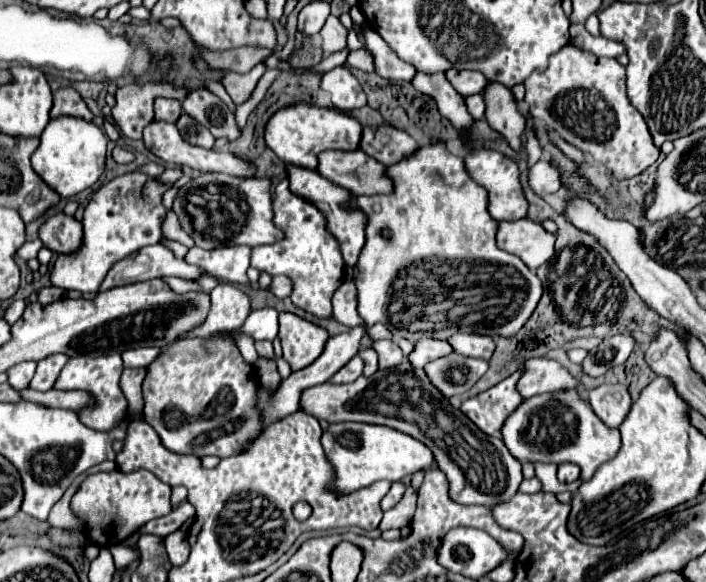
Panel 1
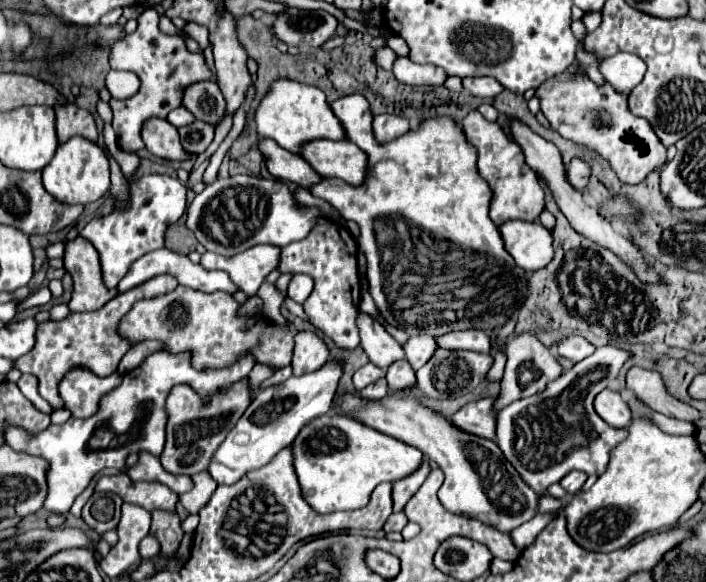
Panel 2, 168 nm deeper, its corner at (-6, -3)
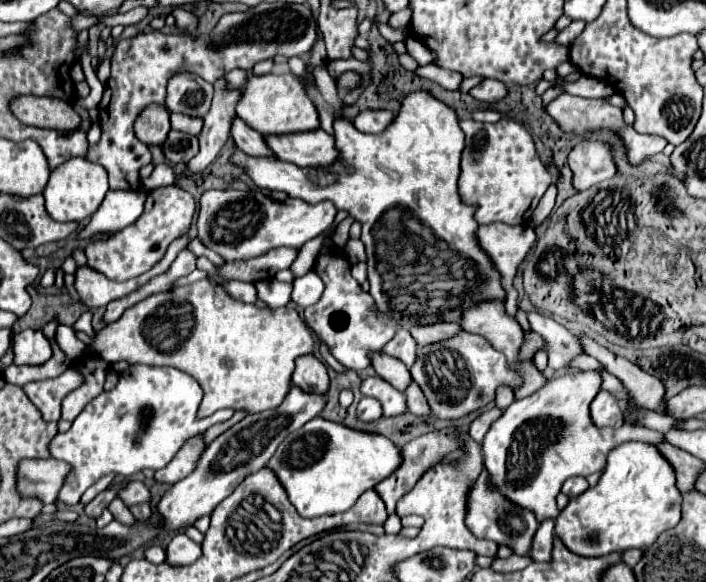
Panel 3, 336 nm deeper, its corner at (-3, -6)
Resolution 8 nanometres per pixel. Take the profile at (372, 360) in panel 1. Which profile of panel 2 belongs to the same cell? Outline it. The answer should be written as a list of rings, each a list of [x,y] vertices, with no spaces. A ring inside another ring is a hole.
[[[378,380],[378,382],[370,384],[370,386],[366,386],[364,390],[360,390],[360,396],[366,398],[366,400],[380,400],[380,398],[384,398],[386,394],[388,394],[388,384],[386,384],[386,380]]]

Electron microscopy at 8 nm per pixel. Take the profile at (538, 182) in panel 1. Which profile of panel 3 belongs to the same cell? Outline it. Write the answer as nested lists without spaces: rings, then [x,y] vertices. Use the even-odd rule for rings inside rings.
[[[581,141],[569,153],[569,167],[573,171],[575,189],[589,189],[615,175],[615,163],[609,145],[601,141]]]

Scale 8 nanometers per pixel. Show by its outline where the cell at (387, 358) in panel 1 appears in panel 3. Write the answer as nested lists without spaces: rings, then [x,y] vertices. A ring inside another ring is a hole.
[[[411,381],[405,389],[405,399],[407,399],[407,409],[415,415],[427,415],[429,413],[429,405],[427,405],[427,399],[423,395],[423,391],[417,387],[415,381]]]

